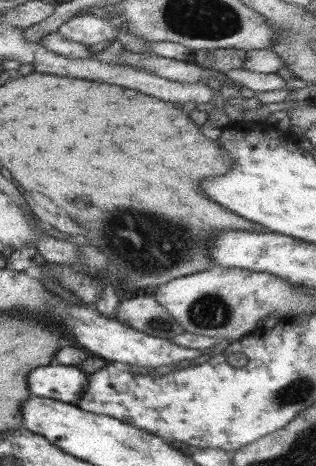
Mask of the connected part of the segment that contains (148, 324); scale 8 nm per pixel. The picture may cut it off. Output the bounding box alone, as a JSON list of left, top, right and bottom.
[115,294,185,339]

